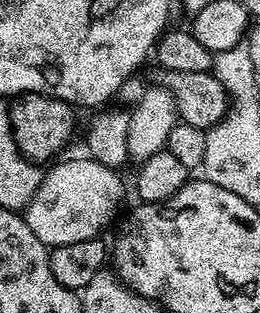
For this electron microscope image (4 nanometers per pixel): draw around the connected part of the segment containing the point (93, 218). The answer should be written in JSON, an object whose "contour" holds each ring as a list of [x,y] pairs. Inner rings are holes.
{"contour":[[[92,157],[58,163],[44,174],[42,185],[23,215],[33,233],[51,249],[98,238],[114,217],[123,197],[123,183],[114,168]]]}

